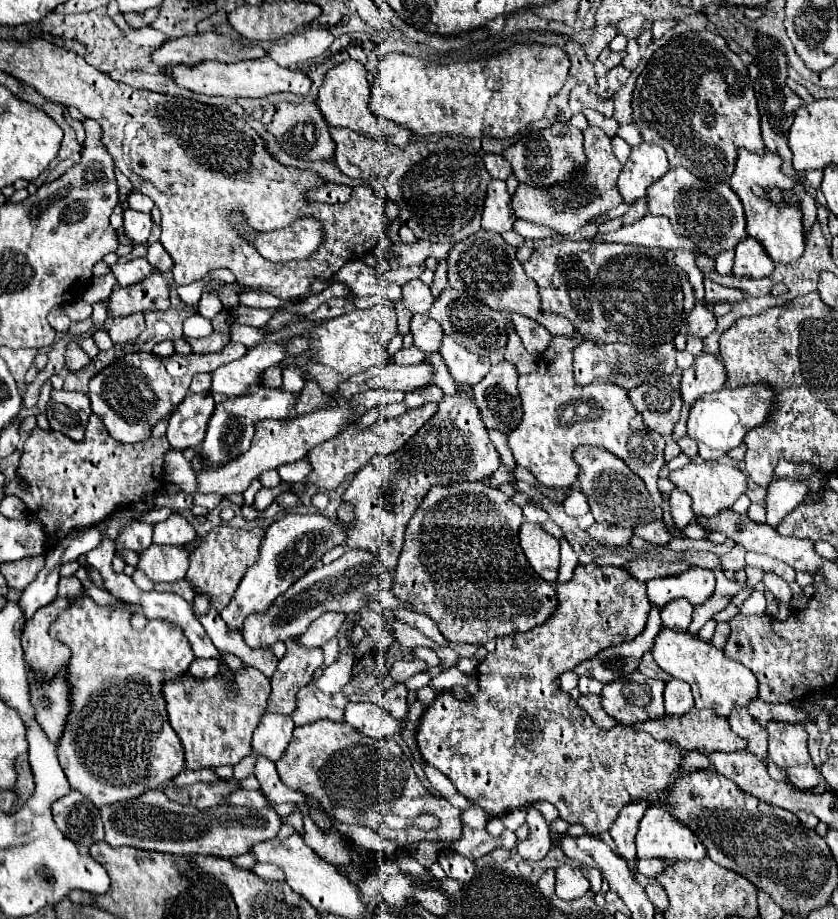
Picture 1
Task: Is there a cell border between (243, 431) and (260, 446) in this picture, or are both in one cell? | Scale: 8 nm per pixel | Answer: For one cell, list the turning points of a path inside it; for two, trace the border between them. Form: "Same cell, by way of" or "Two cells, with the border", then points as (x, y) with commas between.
Two cells, with the border (223, 466), (229, 461), (234, 461), (239, 455), (243, 455), (243, 453), (249, 450), (255, 434), (255, 425), (259, 421), (267, 419), (283, 420)

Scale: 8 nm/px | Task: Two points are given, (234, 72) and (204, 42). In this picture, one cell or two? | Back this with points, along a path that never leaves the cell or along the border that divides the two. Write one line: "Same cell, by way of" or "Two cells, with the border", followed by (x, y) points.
Two cells, with the border (163, 69), (176, 67), (177, 65), (194, 67), (205, 61), (238, 63), (246, 60), (262, 59), (269, 54)

